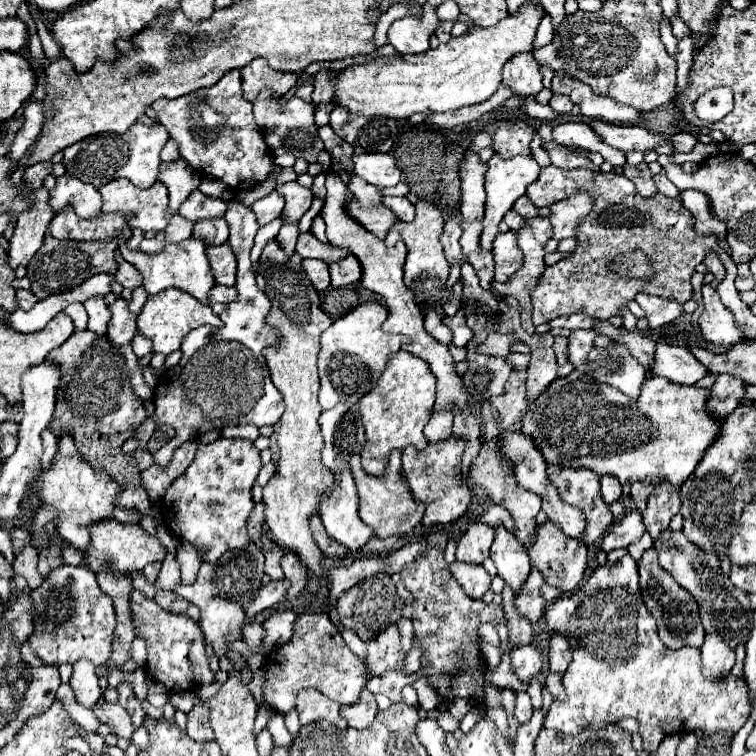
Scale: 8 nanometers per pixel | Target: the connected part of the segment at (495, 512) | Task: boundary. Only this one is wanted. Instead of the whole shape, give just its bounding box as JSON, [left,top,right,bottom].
[482,505,514,525]

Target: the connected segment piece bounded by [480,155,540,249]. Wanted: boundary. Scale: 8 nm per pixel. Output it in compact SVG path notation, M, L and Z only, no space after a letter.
M494 155L488 161L488 171L486 171L486 215L484 215L484 231L482 231L482 249L492 249L492 241L496 237L498 223L502 221L502 217L506 215L506 211L516 203L518 197L526 195L526 187L536 181L536 177L540 175L540 165L534 159L534 155L516 155L512 159L504 159L500 155Z

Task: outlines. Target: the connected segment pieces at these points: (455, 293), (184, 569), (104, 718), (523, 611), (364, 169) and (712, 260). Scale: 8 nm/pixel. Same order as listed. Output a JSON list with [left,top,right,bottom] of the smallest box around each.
[[442,281,463,315],[176,542,202,584],[92,703,134,739],[514,569,546,623],[354,153,400,187],[704,253,726,281]]

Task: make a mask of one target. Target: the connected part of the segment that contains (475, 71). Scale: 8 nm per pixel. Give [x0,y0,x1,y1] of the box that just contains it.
[334,3,542,119]

